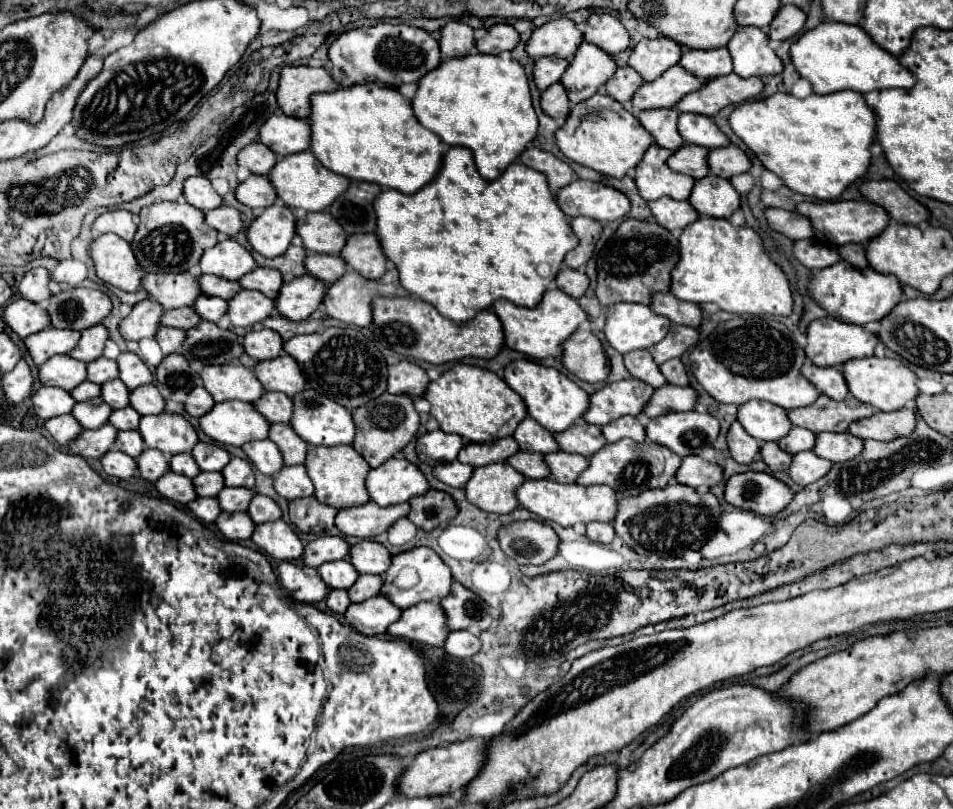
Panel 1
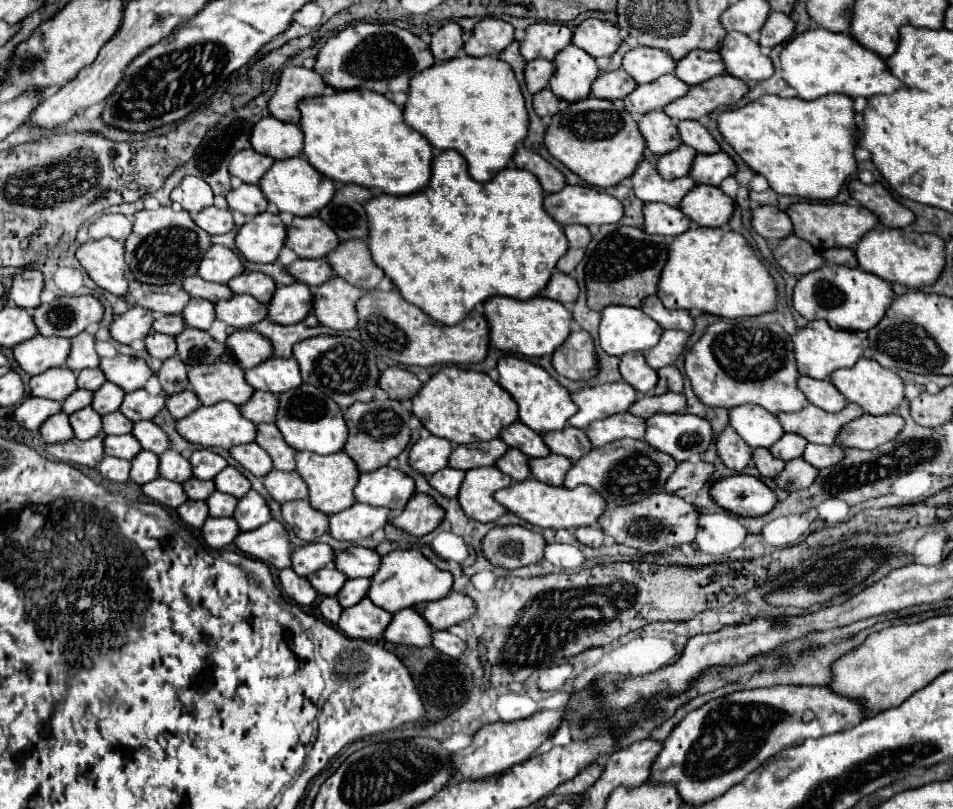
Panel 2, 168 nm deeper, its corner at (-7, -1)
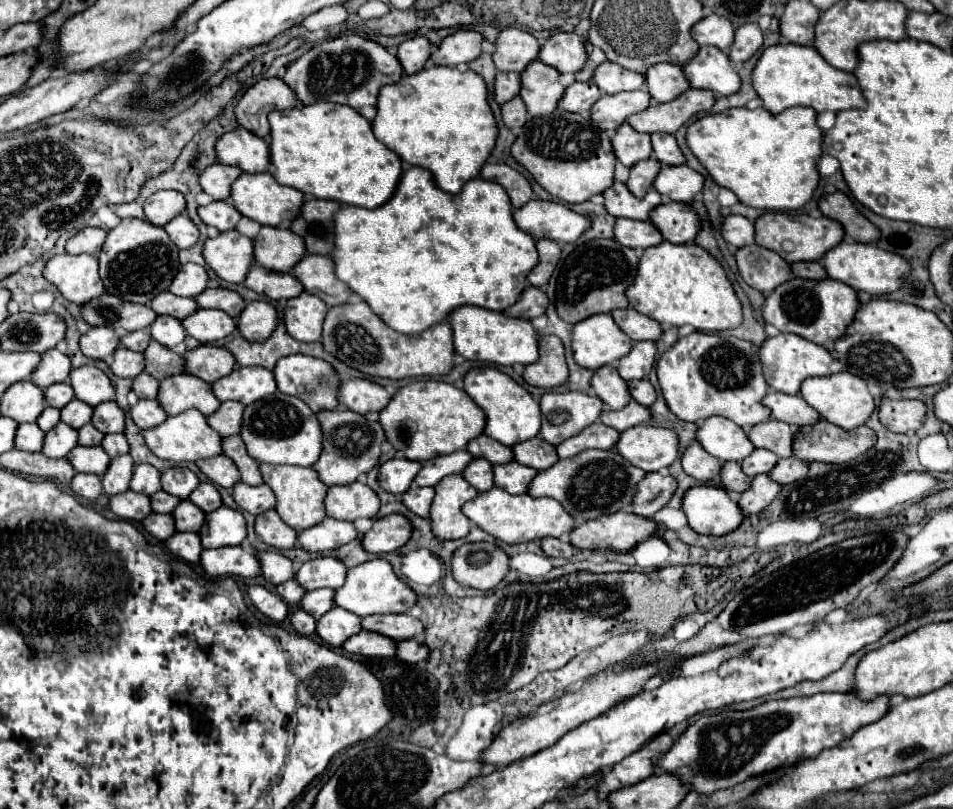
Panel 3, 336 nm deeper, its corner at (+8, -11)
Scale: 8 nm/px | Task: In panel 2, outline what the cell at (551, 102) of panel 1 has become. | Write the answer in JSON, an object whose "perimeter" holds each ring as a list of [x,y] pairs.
{"perimeter":[[[542,89],[534,95],[534,111],[538,113],[538,117],[542,119],[548,119],[552,117],[554,113],[558,113],[560,101],[556,99],[556,95],[550,91],[550,89]]]}

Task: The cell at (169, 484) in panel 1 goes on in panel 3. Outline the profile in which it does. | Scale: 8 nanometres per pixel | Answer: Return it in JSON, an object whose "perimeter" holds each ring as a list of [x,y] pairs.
{"perimeter":[[[125,491],[121,495],[113,495],[109,505],[117,517],[129,519],[129,521],[141,521],[141,519],[145,519],[145,515],[153,513],[153,509],[149,507],[149,495],[141,495],[135,491]]]}

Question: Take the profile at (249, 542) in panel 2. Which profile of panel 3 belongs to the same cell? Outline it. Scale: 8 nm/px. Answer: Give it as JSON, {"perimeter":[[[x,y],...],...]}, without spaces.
{"perimeter":[[[219,547],[217,551],[201,553],[201,567],[211,577],[259,577],[261,563],[257,551],[247,551],[243,547]]]}

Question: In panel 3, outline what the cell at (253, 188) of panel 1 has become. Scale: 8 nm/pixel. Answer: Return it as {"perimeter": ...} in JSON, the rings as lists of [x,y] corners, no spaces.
{"perimeter":[[[213,201],[205,207],[199,207],[199,217],[203,219],[203,223],[213,225],[219,231],[229,231],[235,229],[241,219],[241,213],[227,201]]]}

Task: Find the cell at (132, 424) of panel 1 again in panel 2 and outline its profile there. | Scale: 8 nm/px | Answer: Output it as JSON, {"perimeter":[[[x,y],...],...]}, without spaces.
{"perimeter":[[[120,411],[108,413],[102,417],[102,429],[106,435],[122,435],[122,433],[130,433],[132,431],[132,421],[128,421]]]}

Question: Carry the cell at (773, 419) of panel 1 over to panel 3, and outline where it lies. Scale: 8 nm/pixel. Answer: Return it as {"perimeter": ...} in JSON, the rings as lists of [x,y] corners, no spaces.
{"perimeter":[[[725,417],[705,419],[703,429],[699,425],[697,439],[707,453],[711,453],[721,461],[741,463],[755,451],[753,443],[749,443],[747,433],[741,427],[737,427],[737,423]]]}

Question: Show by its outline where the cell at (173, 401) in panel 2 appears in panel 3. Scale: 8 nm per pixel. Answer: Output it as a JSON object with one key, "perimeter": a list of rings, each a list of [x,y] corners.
{"perimeter":[[[143,399],[135,407],[131,407],[131,417],[141,429],[151,429],[151,427],[157,427],[159,423],[163,423],[167,419],[167,413],[157,401]]]}

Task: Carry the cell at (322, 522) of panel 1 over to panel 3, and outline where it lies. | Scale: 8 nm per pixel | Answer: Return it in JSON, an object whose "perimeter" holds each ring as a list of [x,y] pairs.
{"perimeter":[[[275,509],[257,515],[255,533],[261,541],[275,549],[293,549],[297,541],[297,533],[289,525],[285,525],[285,521],[277,515]]]}

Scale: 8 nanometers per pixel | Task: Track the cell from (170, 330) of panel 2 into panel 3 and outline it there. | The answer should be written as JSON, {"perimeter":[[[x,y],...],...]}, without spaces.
{"perimeter":[[[149,331],[125,333],[125,335],[121,337],[121,343],[123,343],[127,349],[133,349],[133,351],[145,351],[145,347],[151,343],[151,335],[149,335]]]}

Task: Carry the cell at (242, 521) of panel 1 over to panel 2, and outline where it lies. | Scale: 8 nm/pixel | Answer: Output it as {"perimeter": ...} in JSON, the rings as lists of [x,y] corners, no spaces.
{"perimeter":[[[210,517],[204,521],[200,531],[202,531],[202,539],[212,549],[228,547],[234,541],[234,537],[240,533],[236,529],[236,523],[230,521],[230,517],[224,517],[224,519],[212,519]]]}

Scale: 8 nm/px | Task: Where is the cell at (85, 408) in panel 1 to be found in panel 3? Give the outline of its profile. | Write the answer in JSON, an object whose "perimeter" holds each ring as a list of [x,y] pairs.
{"perimeter":[[[57,423],[53,431],[47,431],[43,453],[49,457],[67,457],[69,451],[77,445],[77,431],[67,423]]]}

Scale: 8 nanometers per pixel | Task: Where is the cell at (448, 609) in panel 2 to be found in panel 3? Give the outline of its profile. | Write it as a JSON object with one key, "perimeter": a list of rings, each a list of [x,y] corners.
{"perimeter":[[[369,615],[369,617],[363,617],[361,625],[367,631],[377,631],[395,641],[413,639],[425,631],[423,623],[409,615]]]}

